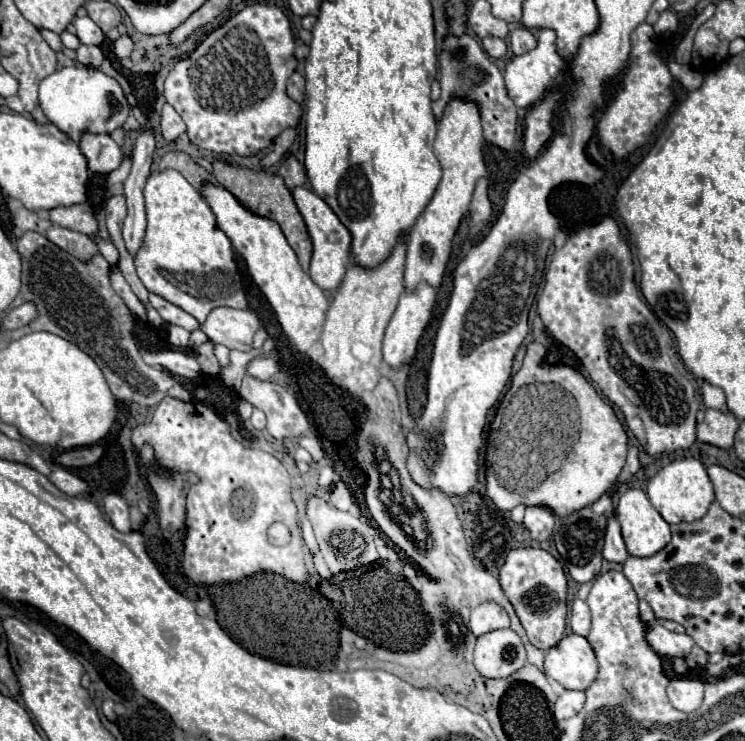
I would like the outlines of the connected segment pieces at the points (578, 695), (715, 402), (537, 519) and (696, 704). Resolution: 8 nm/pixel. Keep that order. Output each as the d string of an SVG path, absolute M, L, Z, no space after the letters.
M565 689L564 692L565 693L563 693L563 695L561 695L561 697L559 697L559 699L557 699L552 706L552 713L556 721L573 717L575 713L579 713L579 711L583 709L583 703L585 703L585 691L577 691L577 689Z
M705 383L705 385L701 387L701 393L703 393L703 403L705 403L705 407L717 409L717 411L727 411L725 393L723 393L719 387L713 387L713 385Z
M527 507L523 525L529 531L531 539L541 543L551 537L553 527L555 527L555 515L545 507Z
M675 677L669 681L667 697L669 697L671 705L679 711L685 711L685 713L697 711L703 703L703 681Z

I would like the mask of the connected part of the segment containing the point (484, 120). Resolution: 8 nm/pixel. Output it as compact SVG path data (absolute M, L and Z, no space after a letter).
M469 33L459 35L445 35L439 55L439 71L441 71L441 97L433 101L433 115L439 121L443 117L445 105L451 99L471 101L479 107L481 125L483 125L483 139L495 147L505 151L513 149L515 141L515 125L517 125L517 107L509 99L503 87L501 71L491 63L489 55L481 49L477 39Z

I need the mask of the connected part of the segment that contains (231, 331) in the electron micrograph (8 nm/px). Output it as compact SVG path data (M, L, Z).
M215 307L211 315L207 315L205 323L199 329L213 341L221 343L227 349L249 351L253 343L253 335L259 331L261 323L253 311L241 311L231 307Z

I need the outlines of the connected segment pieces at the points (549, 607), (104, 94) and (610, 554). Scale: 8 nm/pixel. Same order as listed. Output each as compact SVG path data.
M513 549L501 567L499 581L505 597L511 601L521 625L527 631L529 641L541 651L555 647L565 635L567 619L567 577L559 561L543 549Z
M61 67L39 85L39 105L47 119L57 125L71 141L79 143L83 133L113 133L123 127L129 115L129 103L119 83L93 67Z
M613 517L607 525L607 533L605 533L605 547L603 547L603 559L613 561L613 563L625 563L625 559L629 557L627 547L623 543L621 537L621 527L619 521Z

